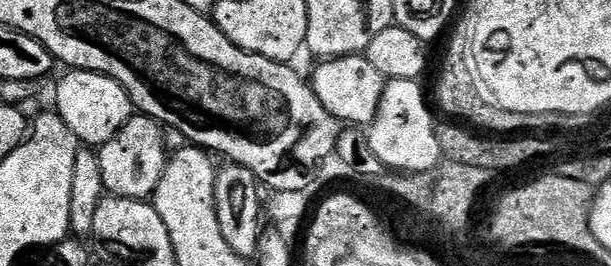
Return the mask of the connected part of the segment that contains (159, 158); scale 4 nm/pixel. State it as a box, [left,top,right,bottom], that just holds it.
[98,113,166,200]

